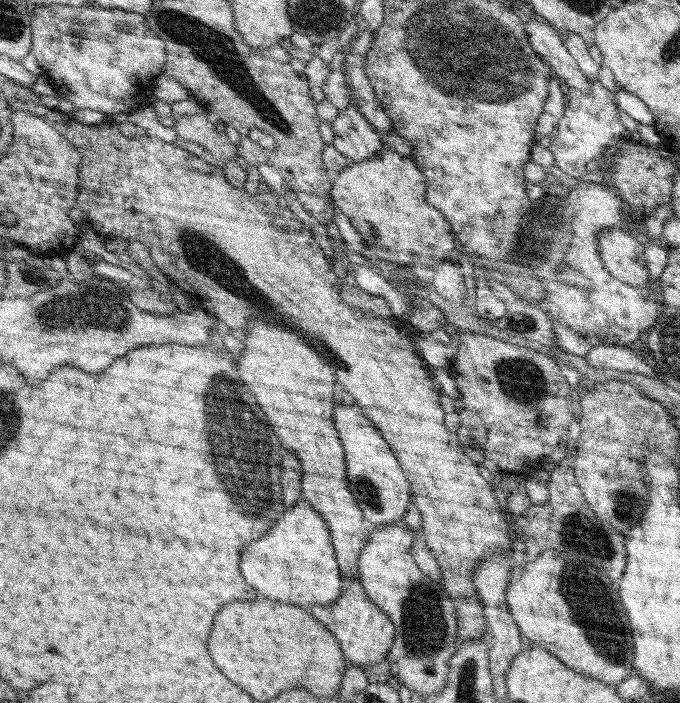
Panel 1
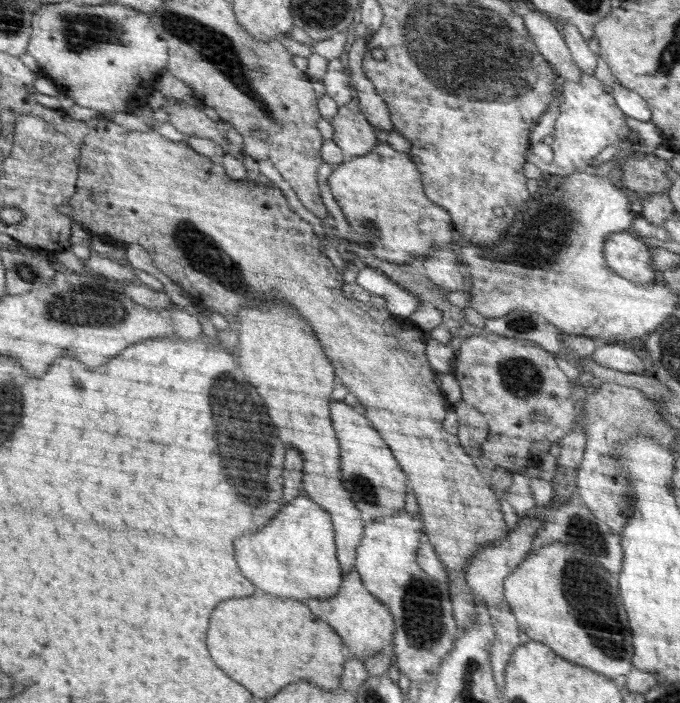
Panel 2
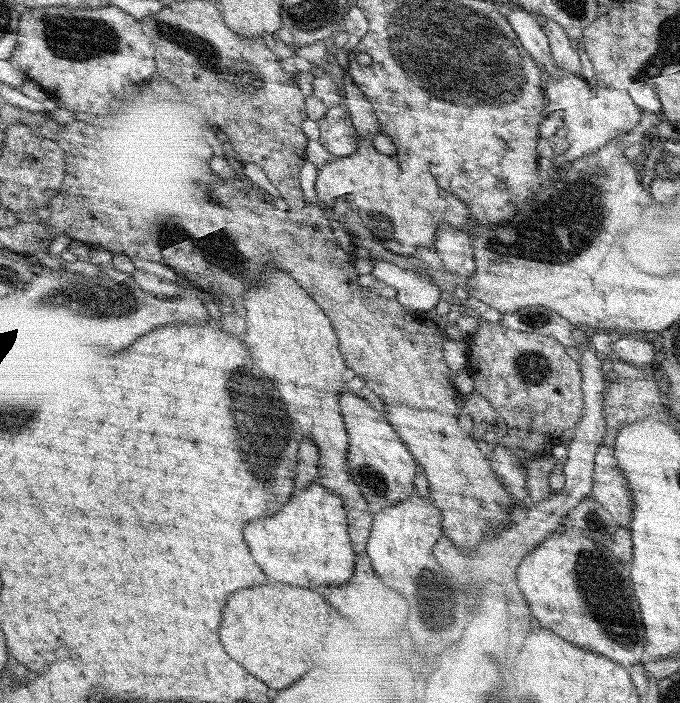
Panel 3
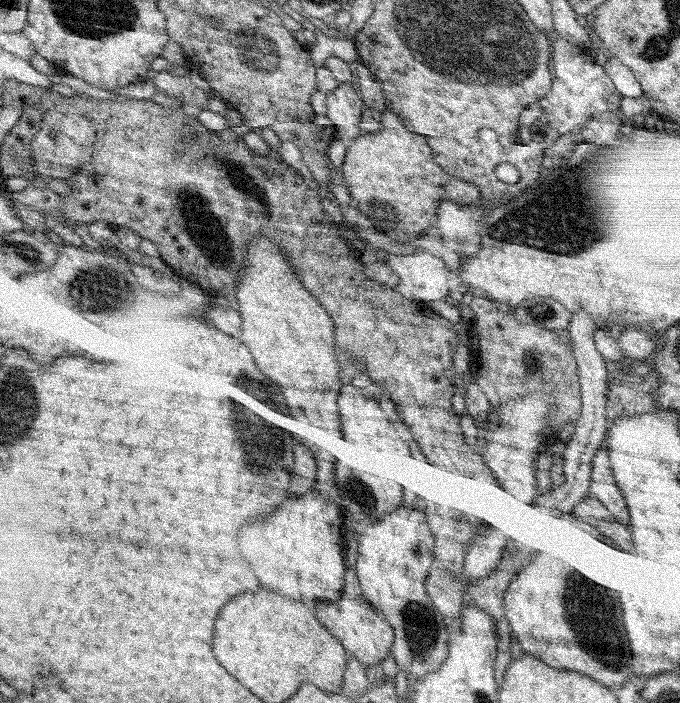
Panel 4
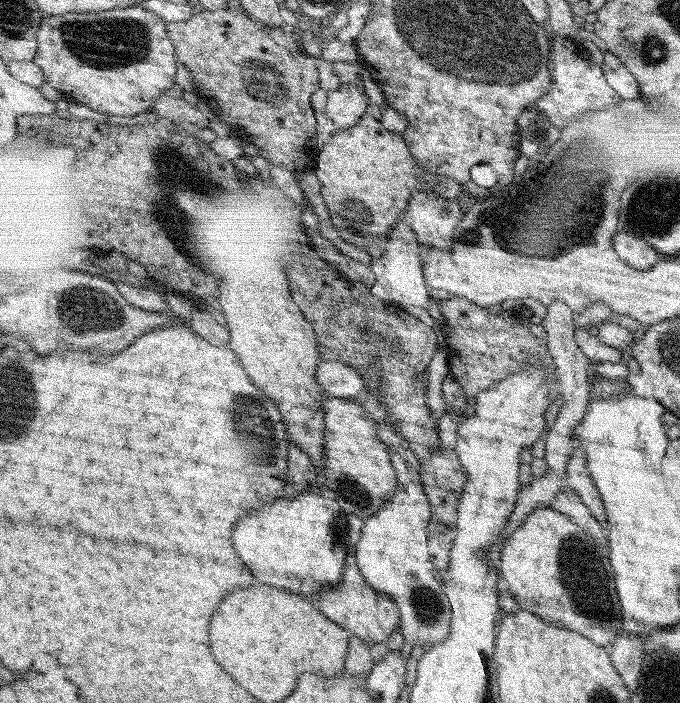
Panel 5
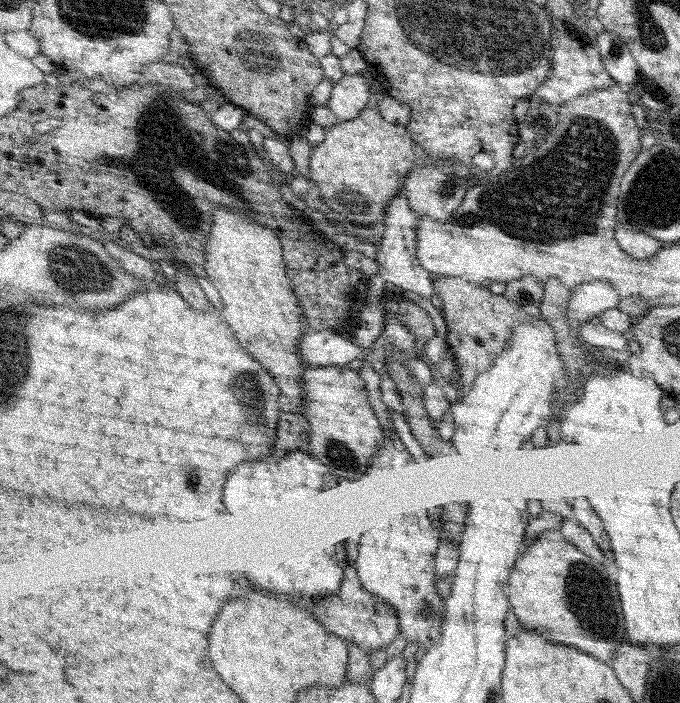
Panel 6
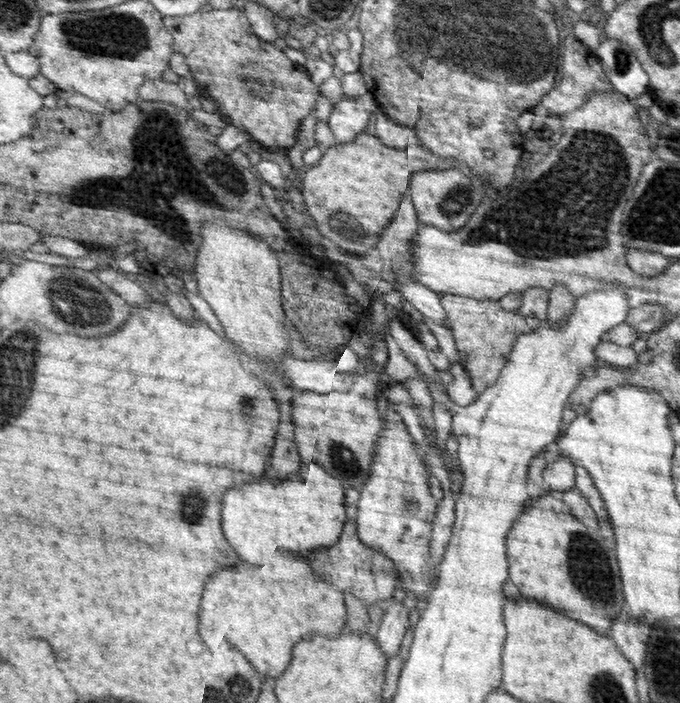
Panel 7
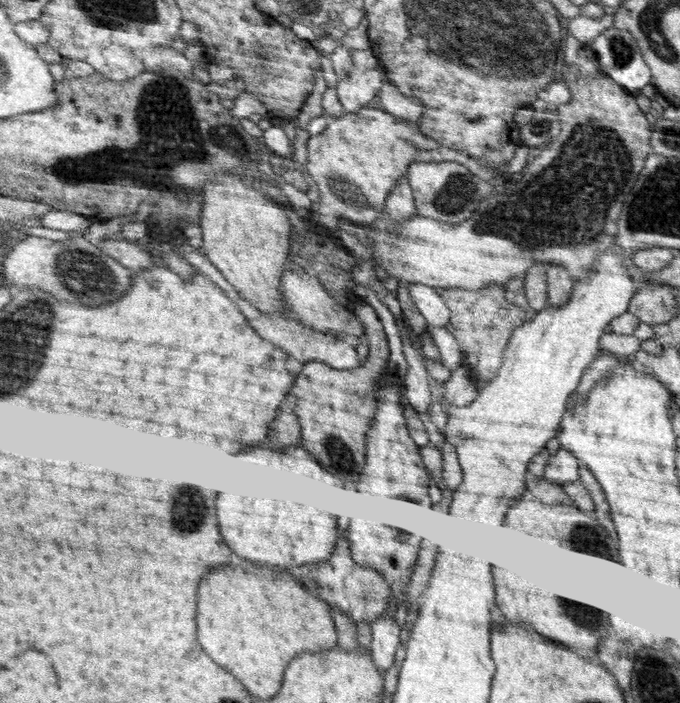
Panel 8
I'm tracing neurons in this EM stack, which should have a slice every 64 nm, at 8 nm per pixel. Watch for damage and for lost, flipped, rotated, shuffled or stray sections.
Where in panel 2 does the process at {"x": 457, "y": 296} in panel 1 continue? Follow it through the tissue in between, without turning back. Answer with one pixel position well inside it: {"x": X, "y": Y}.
{"x": 440, "y": 266}

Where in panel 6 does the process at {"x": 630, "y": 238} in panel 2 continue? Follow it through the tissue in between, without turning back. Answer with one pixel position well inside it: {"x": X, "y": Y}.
{"x": 635, "y": 241}

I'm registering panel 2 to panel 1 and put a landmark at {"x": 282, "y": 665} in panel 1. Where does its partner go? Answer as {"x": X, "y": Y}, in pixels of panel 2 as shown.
{"x": 282, "y": 665}

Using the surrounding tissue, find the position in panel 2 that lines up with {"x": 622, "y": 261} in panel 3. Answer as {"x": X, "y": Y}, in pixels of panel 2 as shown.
{"x": 609, "y": 267}

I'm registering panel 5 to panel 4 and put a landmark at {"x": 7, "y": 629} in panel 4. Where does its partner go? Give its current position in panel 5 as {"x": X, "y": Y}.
{"x": 8, "y": 622}

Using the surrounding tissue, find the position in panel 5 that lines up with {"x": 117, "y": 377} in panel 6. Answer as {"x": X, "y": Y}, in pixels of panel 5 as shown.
{"x": 124, "y": 409}

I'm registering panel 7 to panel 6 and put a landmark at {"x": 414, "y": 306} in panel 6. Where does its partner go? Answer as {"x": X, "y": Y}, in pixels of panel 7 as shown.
{"x": 423, "y": 323}

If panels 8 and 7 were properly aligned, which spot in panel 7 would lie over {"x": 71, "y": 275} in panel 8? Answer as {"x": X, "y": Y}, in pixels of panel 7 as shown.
{"x": 63, "y": 299}

